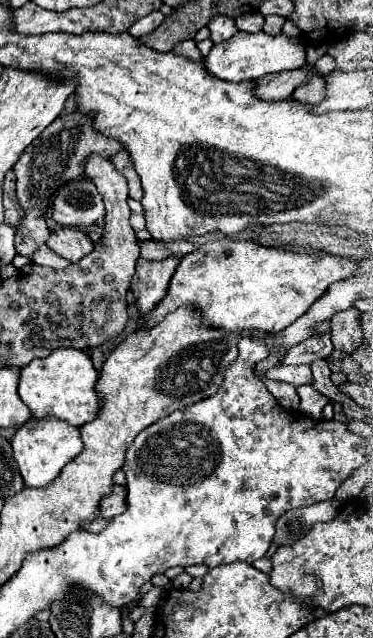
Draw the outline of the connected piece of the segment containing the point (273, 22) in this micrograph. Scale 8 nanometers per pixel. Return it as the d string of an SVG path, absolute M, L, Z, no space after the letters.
M265 16L265 34L277 36L281 32L283 24L285 24L285 18L281 18L281 16Z

